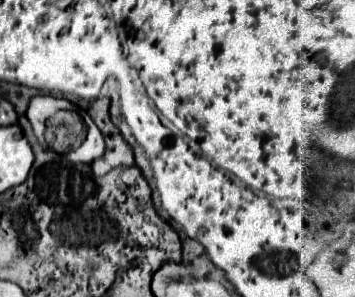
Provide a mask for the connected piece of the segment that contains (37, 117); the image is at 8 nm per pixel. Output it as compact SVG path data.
M34 96L34 98L30 100L30 106L28 106L26 116L28 116L28 120L32 122L34 134L36 134L36 138L40 140L40 144L42 144L42 140L44 140L44 128L46 128L46 120L48 120L52 114L56 114L56 112L60 110L60 106L62 106L62 100L56 100L56 98L50 98L50 96Z

